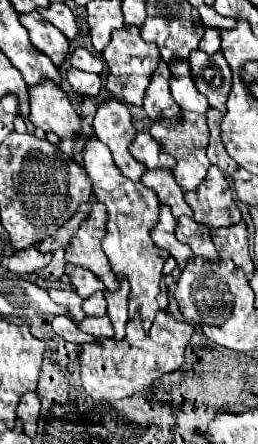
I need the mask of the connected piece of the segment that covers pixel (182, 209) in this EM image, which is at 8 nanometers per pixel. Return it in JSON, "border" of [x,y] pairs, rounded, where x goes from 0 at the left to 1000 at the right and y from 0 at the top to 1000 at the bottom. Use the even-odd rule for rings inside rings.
{"border":[[[574,381],[550,399],[550,412],[612,435],[620,457],[651,462],[682,493],[698,484],[744,484],[744,471],[713,453],[705,426],[690,421],[674,394],[651,381]]]}

